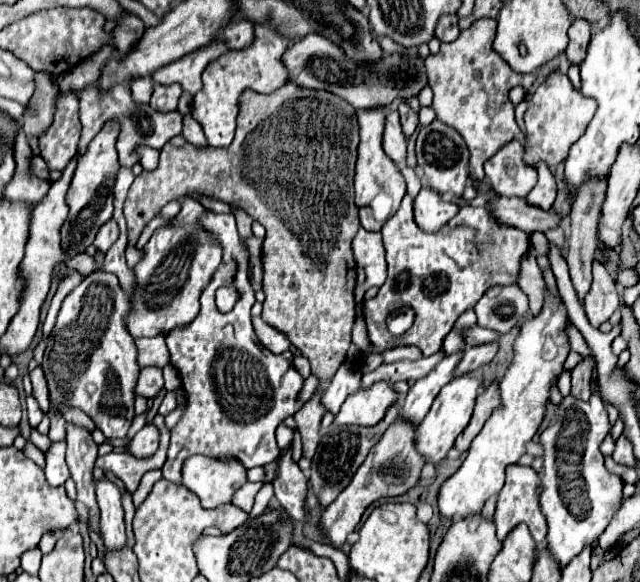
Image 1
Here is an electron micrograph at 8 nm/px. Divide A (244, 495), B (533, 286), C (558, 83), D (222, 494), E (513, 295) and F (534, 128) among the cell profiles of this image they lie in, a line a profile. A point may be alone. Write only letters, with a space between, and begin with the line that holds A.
A
B
C F
D
E

